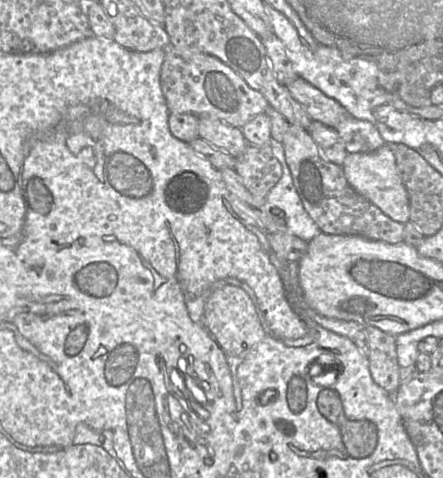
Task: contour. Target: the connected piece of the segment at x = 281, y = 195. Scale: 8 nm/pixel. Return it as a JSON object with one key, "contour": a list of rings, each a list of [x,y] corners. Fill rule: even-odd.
{"contour":[[[271,141],[270,147],[282,166],[282,177],[267,194],[260,211],[279,211],[286,226],[286,233],[309,242],[322,231],[305,210],[296,191],[286,163],[283,144]]]}

